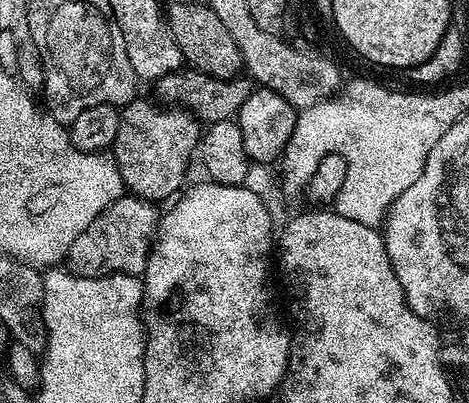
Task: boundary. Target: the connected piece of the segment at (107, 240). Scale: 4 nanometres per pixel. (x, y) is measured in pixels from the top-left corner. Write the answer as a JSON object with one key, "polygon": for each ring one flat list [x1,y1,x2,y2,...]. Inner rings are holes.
{"polygon":[[122,194,118,200,111,202,107,210,71,242,71,248,67,257,67,264,72,271,79,276,107,276,110,272,121,272,124,276,140,277,149,264,149,248,153,245,153,235,157,233,157,222,159,219,158,205,151,200,140,200,132,194]]}

